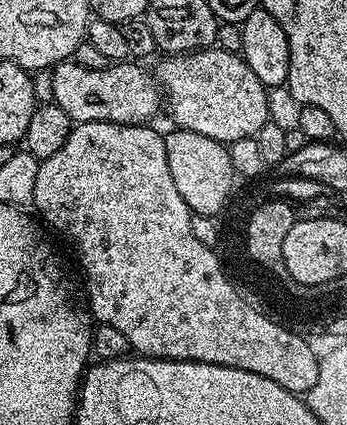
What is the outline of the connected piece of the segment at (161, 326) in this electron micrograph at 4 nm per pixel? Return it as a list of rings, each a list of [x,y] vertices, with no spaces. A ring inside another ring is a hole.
[[[80,123],[71,126],[68,141],[64,141],[64,146],[57,153],[52,153],[52,157],[43,159],[38,164],[33,210],[39,216],[42,214],[60,234],[67,235],[74,242],[74,247],[82,258],[82,267],[86,270],[84,291],[88,296],[91,316],[98,323],[113,325],[119,333],[124,333],[124,337],[128,337],[131,348],[139,356],[147,359],[175,359],[208,365],[224,365],[232,369],[248,369],[252,373],[260,373],[260,377],[268,377],[276,381],[276,385],[289,391],[295,393],[310,391],[312,385],[316,385],[318,376],[316,361],[311,359],[309,350],[299,348],[298,340],[286,335],[285,331],[278,331],[273,324],[255,315],[254,311],[247,310],[241,294],[226,276],[226,269],[223,267],[219,252],[214,247],[204,245],[204,241],[200,241],[196,238],[196,233],[192,233],[192,213],[173,183],[172,173],[168,173],[165,138],[161,134],[157,135],[152,128],[153,126],[150,125],[124,125],[123,123]]]

